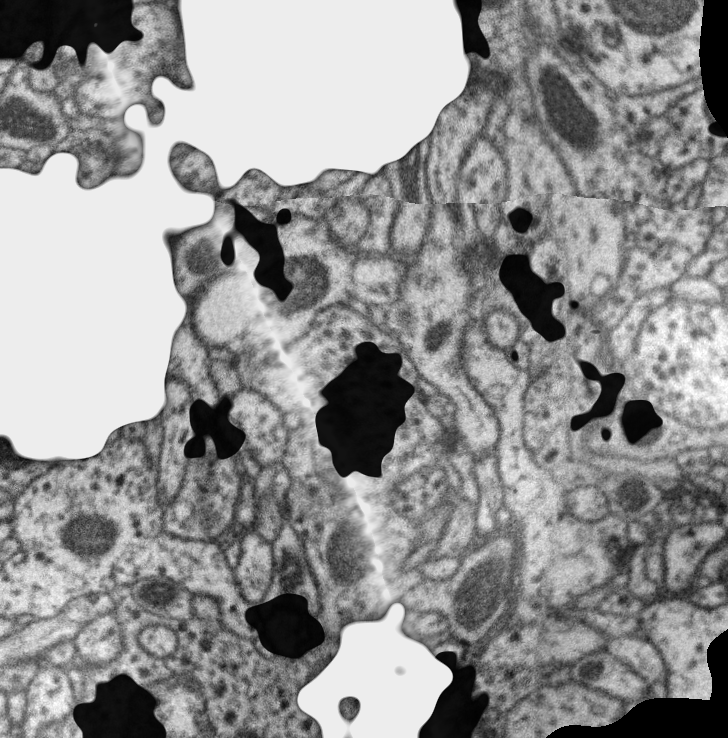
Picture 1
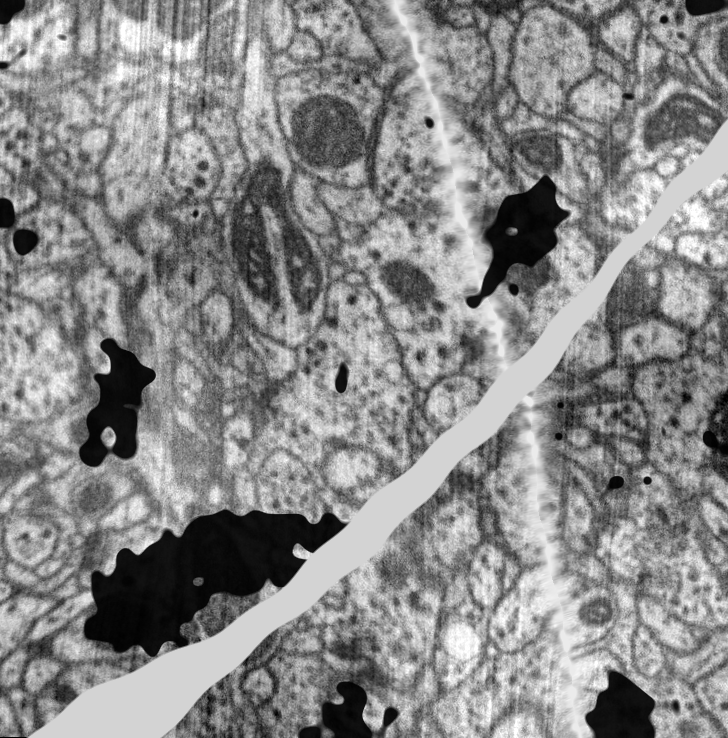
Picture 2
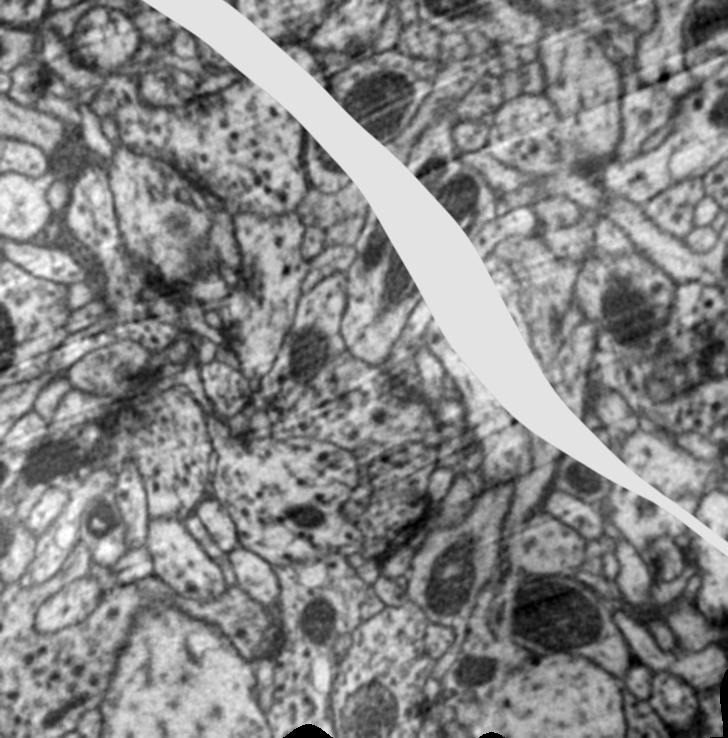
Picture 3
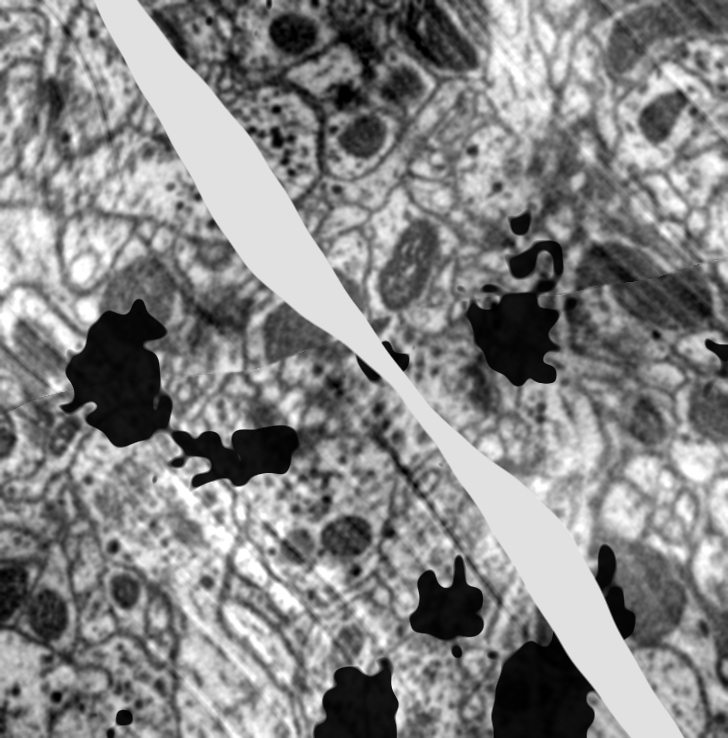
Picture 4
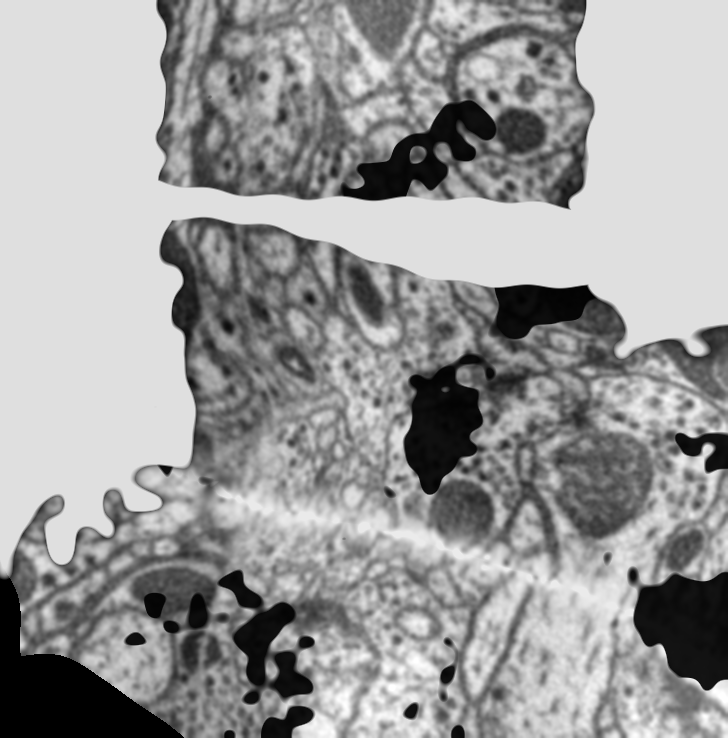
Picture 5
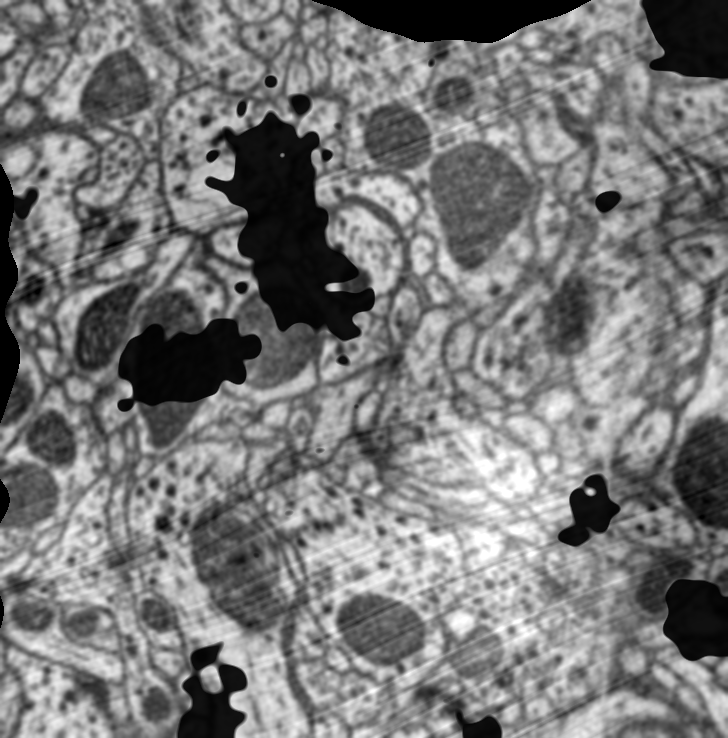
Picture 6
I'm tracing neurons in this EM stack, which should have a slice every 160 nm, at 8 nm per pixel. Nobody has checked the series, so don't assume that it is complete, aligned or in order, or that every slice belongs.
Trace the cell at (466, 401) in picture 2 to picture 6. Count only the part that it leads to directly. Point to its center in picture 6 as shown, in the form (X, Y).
(374, 571)

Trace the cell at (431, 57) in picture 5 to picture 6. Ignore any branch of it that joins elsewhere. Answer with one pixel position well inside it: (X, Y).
(420, 250)

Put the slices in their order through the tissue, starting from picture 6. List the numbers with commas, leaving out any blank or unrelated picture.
6, 5, 4, 3, 2, 1

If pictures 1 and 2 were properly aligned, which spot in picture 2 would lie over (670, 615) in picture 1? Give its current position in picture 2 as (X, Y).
(23, 607)

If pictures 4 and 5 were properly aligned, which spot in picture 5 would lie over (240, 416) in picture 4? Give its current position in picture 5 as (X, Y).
(520, 389)

